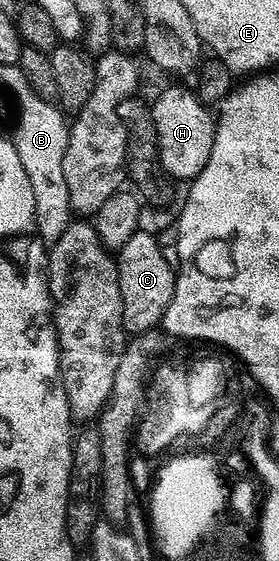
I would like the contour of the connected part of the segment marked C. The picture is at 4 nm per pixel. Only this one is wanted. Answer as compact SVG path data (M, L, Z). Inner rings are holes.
M144 228L137 229L130 240L118 252L118 265L120 267L120 295L122 296L122 325L129 335L145 334L147 330L155 330L164 321L164 313L174 296L176 287L176 270L162 256L161 246L156 242L155 233L147 234Z

